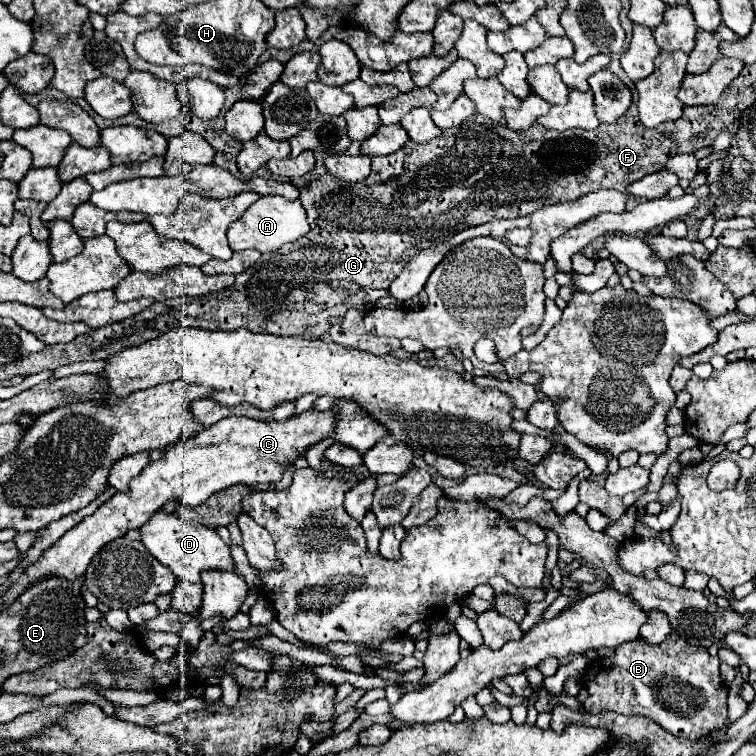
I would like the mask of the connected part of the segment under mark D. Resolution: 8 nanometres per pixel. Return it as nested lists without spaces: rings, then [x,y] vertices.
[[[158,510],[140,530],[140,540],[146,546],[146,550],[164,566],[170,568],[170,572],[176,576],[176,580],[184,582],[200,582],[200,574],[204,570],[234,570],[234,560],[230,556],[230,548],[222,542],[222,538],[216,534],[216,530],[206,528],[204,524],[198,524],[194,520],[184,520],[176,512],[164,512]]]

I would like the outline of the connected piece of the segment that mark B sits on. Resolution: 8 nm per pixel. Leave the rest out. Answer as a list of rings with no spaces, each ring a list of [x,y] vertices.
[[[674,632],[662,644],[646,644],[638,638],[620,644],[612,658],[596,658],[596,662],[588,664],[582,676],[582,686],[588,690],[584,708],[590,714],[610,710],[646,716],[674,736],[700,740],[728,722],[726,686],[718,666],[718,656],[710,656],[702,646],[686,644]]]

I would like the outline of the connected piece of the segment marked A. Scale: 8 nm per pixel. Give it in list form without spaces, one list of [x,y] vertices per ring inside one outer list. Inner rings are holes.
[[[262,196],[254,206],[248,208],[236,222],[228,228],[228,244],[234,252],[238,250],[260,250],[260,252],[274,252],[282,244],[294,242],[300,236],[308,234],[310,226],[306,220],[306,210],[302,208],[300,200],[286,200],[282,196]]]

